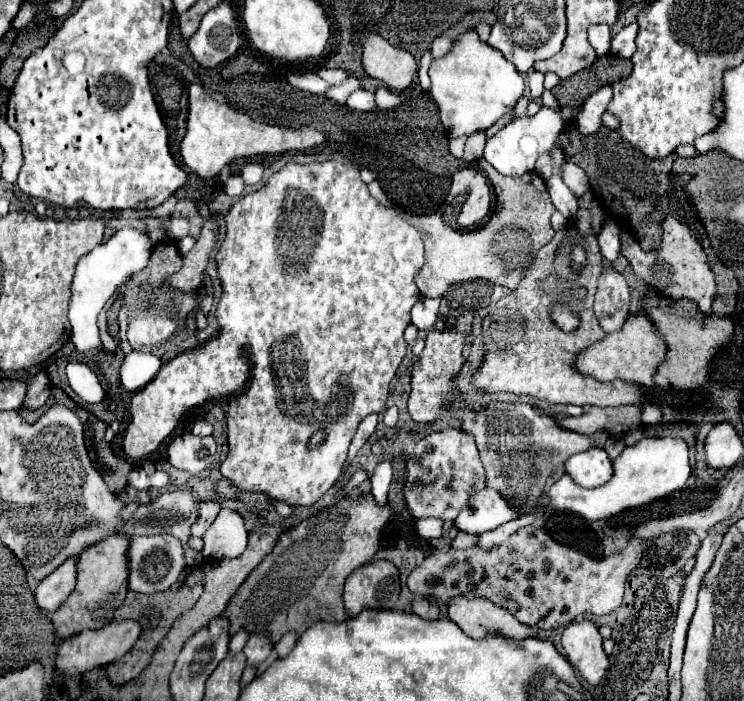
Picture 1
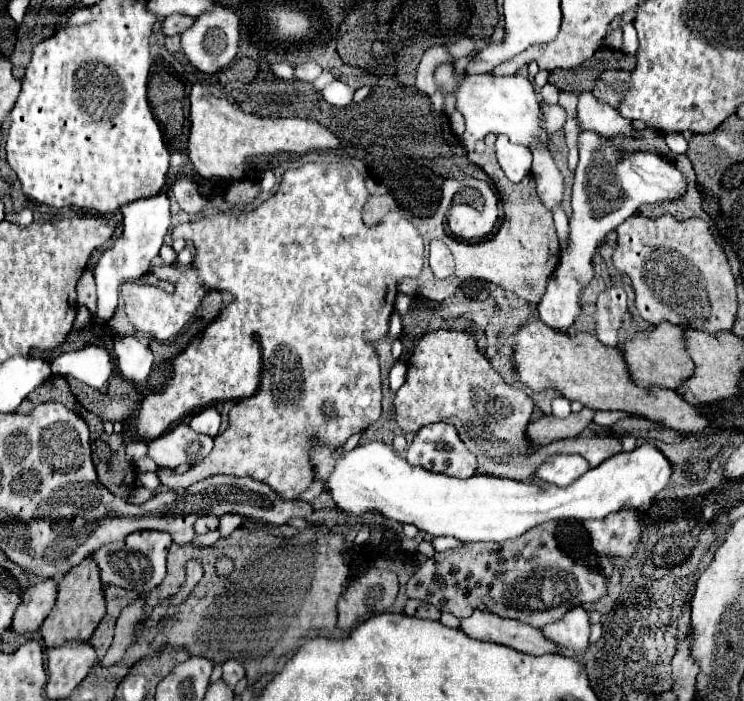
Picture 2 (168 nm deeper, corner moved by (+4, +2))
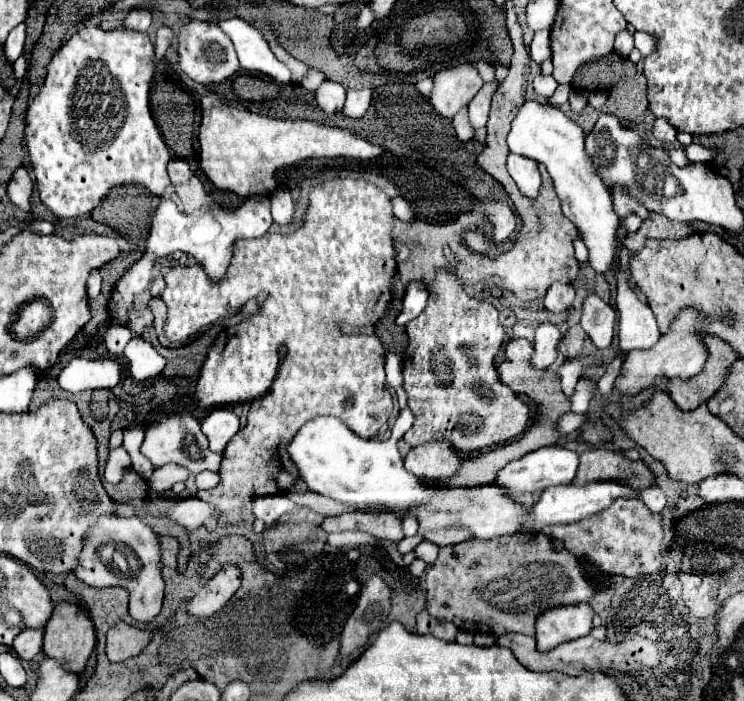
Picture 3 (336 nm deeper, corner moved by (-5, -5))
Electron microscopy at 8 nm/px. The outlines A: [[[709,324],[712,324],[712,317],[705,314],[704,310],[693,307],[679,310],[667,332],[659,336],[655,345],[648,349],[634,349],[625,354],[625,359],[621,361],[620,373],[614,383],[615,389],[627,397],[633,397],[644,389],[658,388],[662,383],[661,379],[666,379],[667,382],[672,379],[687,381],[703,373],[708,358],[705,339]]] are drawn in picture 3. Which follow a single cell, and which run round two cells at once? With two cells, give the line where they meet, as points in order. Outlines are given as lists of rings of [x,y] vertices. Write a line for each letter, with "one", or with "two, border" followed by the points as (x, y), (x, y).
A: one

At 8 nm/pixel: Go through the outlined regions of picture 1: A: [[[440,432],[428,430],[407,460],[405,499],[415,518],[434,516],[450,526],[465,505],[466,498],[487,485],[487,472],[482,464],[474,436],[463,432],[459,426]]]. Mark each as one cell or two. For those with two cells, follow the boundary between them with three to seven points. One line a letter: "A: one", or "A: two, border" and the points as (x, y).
A: one

